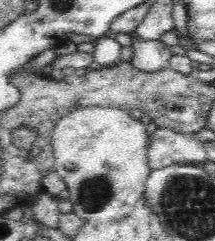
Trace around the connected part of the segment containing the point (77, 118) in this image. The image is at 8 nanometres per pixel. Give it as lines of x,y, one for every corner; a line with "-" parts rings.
88,106
74,110
64,116
52,134
52,147
56,173
62,177
69,191
73,212
83,222
94,221
96,224
121,222
128,218
140,198
143,198
145,184
152,172
148,166
148,148
150,134
146,125
135,121
128,112
109,107

